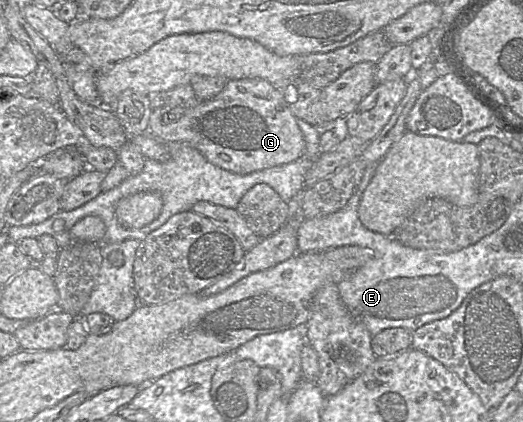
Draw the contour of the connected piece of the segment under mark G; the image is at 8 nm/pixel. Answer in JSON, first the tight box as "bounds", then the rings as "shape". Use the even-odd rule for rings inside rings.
{"bounds":[149,78,305,175],"shape":[[[260,78],[230,80],[217,96],[200,101],[192,108],[156,108],[150,118],[149,132],[164,143],[188,143],[213,165],[240,175],[297,161],[305,152],[305,140],[298,118],[287,106],[282,91]]]}

